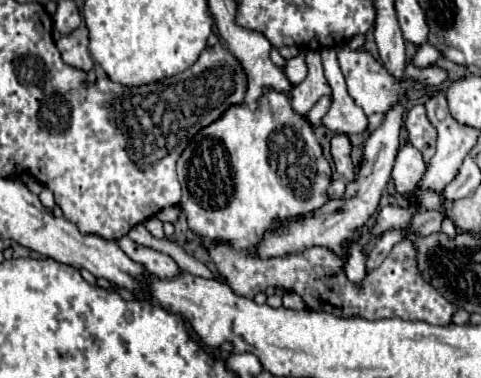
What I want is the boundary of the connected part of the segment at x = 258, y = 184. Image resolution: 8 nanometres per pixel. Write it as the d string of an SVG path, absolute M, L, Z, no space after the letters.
M266 94L260 100L256 112L252 112L246 104L232 106L218 122L200 130L178 160L178 180L182 184L180 206L188 216L190 230L208 250L218 274L222 274L228 280L230 288L244 298L254 298L258 292L274 286L298 294L310 310L328 312L340 318L402 318L422 320L438 326L450 326L452 316L458 312L458 306L446 302L446 298L442 298L442 294L434 290L434 286L430 286L422 278L422 274L418 274L418 252L410 240L396 244L386 260L376 270L368 272L360 284L354 284L346 278L346 256L338 256L324 246L312 246L304 252L278 258L258 256L256 248L262 242L264 234L270 230L276 232L276 226L284 224L288 218L296 218L322 208L328 202L328 186L332 182L332 168L322 154L322 146L316 140L310 122L306 122L304 116L296 114L290 108L290 98L286 94Z

